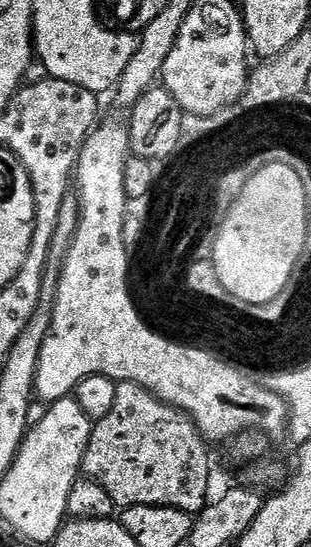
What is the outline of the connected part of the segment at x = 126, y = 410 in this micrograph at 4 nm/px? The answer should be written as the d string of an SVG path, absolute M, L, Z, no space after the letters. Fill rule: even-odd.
M121 382L117 385L117 400L109 416L94 423L87 451L83 453L82 473L100 485L112 497L116 507L172 506L194 516L207 505L206 489L213 465L207 449L207 439L182 410L163 402L135 382Z

